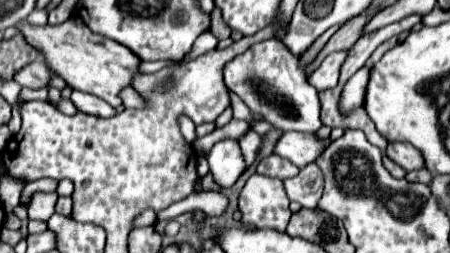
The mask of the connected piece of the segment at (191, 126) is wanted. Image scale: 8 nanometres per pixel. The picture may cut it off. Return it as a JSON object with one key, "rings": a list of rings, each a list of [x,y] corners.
{"rings":[[[180,116],[179,124],[180,131],[182,132],[185,140],[188,143],[192,144],[197,139],[197,135],[195,132],[195,124],[186,116]]]}

